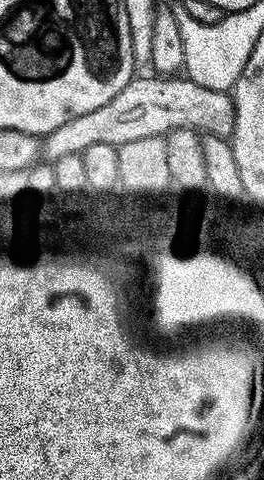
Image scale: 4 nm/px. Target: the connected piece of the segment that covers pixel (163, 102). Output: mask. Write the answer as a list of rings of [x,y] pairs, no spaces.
[[[148,75],[129,80],[127,86],[123,86],[111,102],[99,106],[99,110],[90,110],[87,114],[79,114],[79,118],[71,118],[71,122],[63,122],[63,126],[44,137],[44,155],[54,161],[63,158],[63,154],[85,152],[92,144],[118,148],[120,144],[135,142],[139,138],[166,137],[180,128],[193,128],[198,134],[232,137],[235,110],[229,92],[207,90],[207,86],[199,86],[188,78]]]

